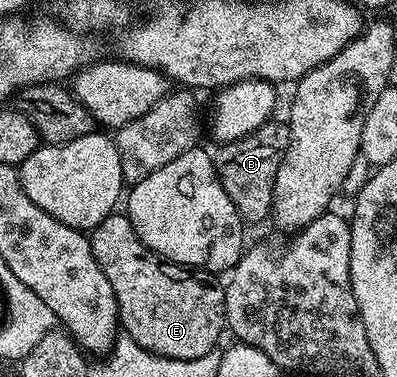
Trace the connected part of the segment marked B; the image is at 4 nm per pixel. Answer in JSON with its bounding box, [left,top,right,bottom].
[215,121,289,224]

